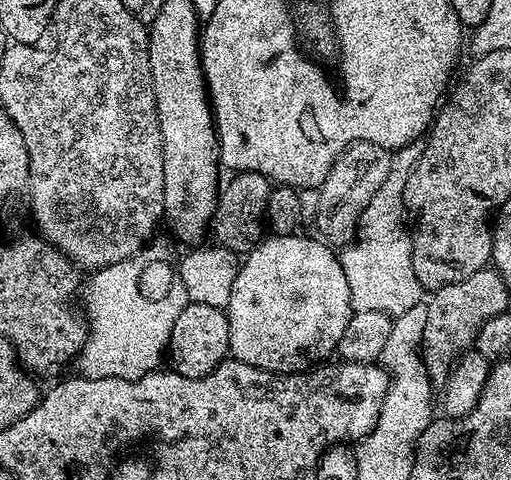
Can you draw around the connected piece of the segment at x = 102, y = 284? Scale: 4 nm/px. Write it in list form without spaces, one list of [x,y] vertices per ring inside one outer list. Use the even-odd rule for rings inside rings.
[[[131,259],[98,268],[90,275],[93,276],[90,280],[88,277],[87,287],[83,292],[87,335],[81,355],[75,361],[76,371],[80,375],[138,380],[140,376],[158,371],[162,367],[171,338],[171,326],[175,326],[175,318],[183,314],[187,303],[185,287],[177,282],[167,298],[143,298],[139,290],[140,273],[141,264],[136,259]]]

